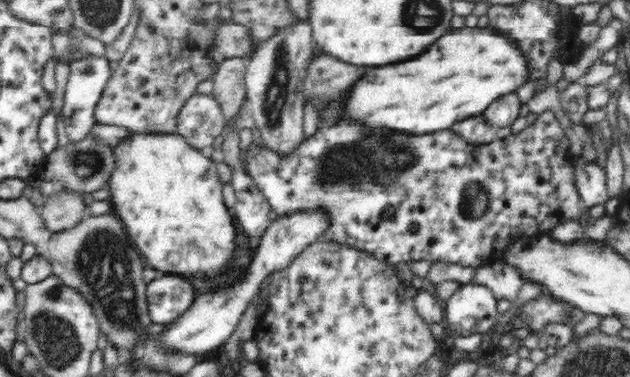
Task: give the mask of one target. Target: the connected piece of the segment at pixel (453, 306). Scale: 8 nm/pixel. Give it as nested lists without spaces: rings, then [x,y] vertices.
[[[466,284],[442,302],[443,317],[446,317],[448,329],[459,336],[487,334],[497,323],[497,303],[485,285]]]

